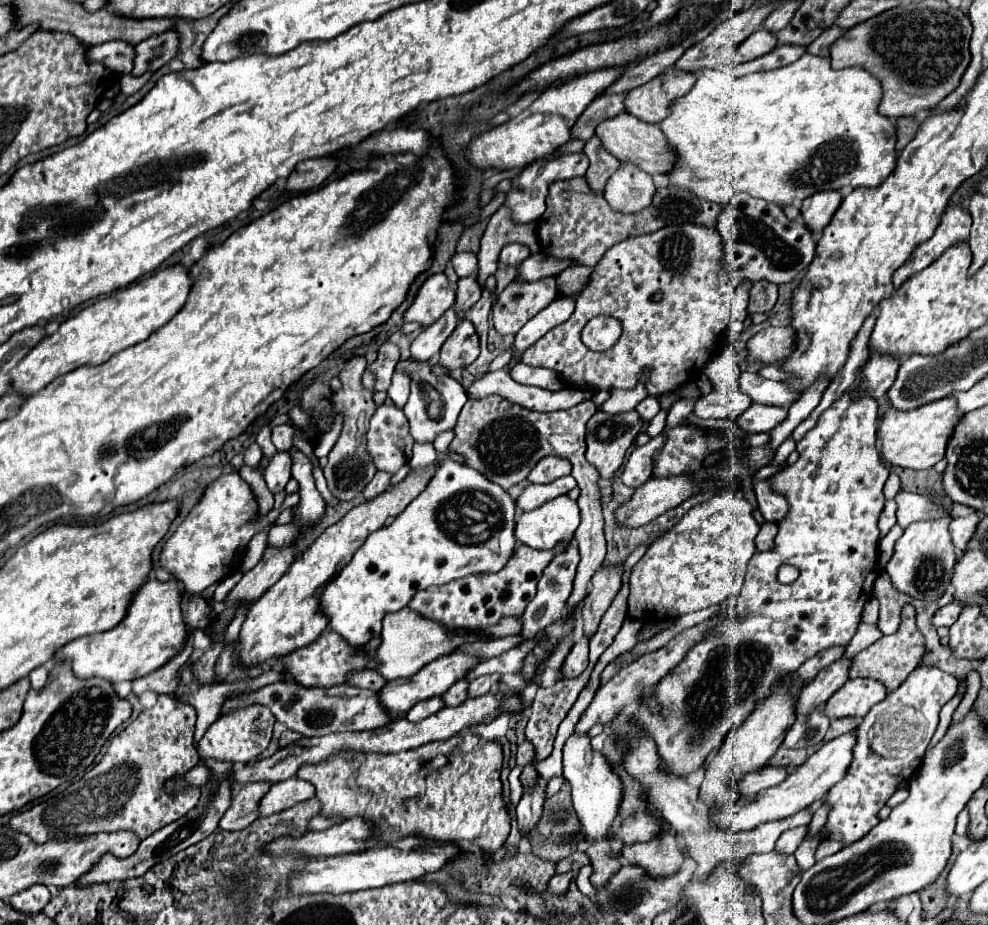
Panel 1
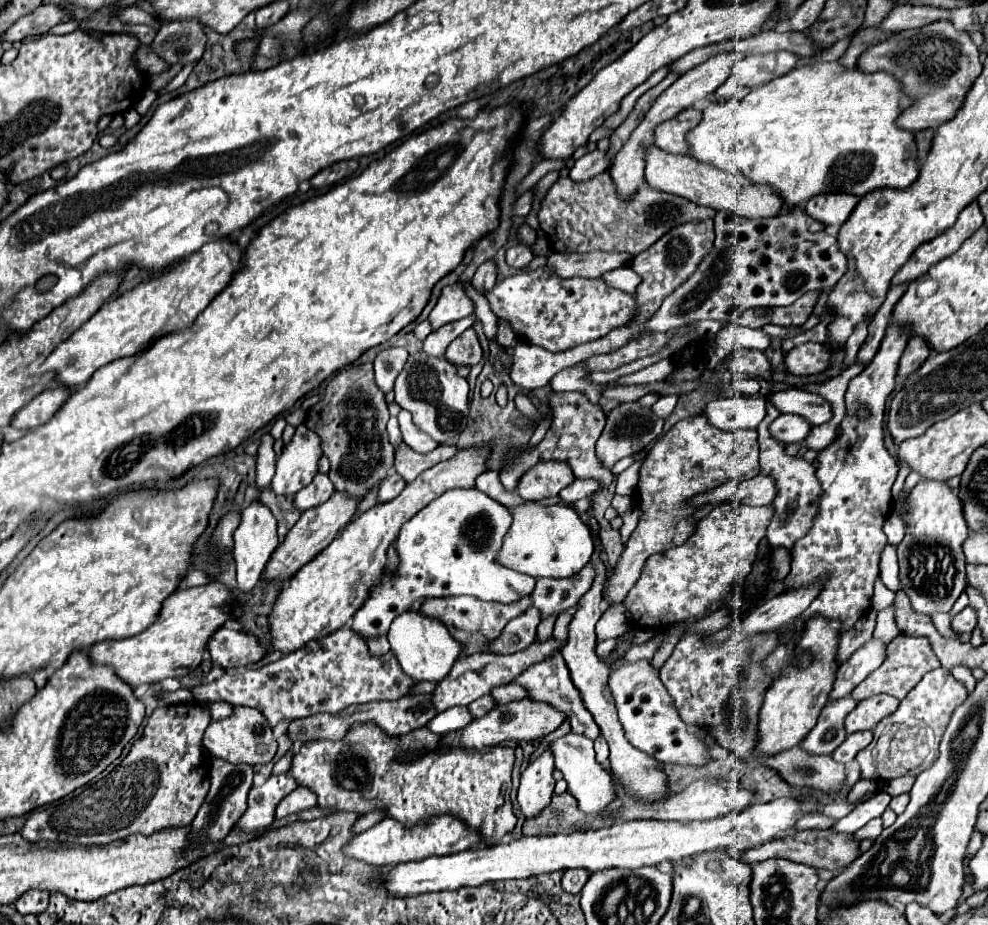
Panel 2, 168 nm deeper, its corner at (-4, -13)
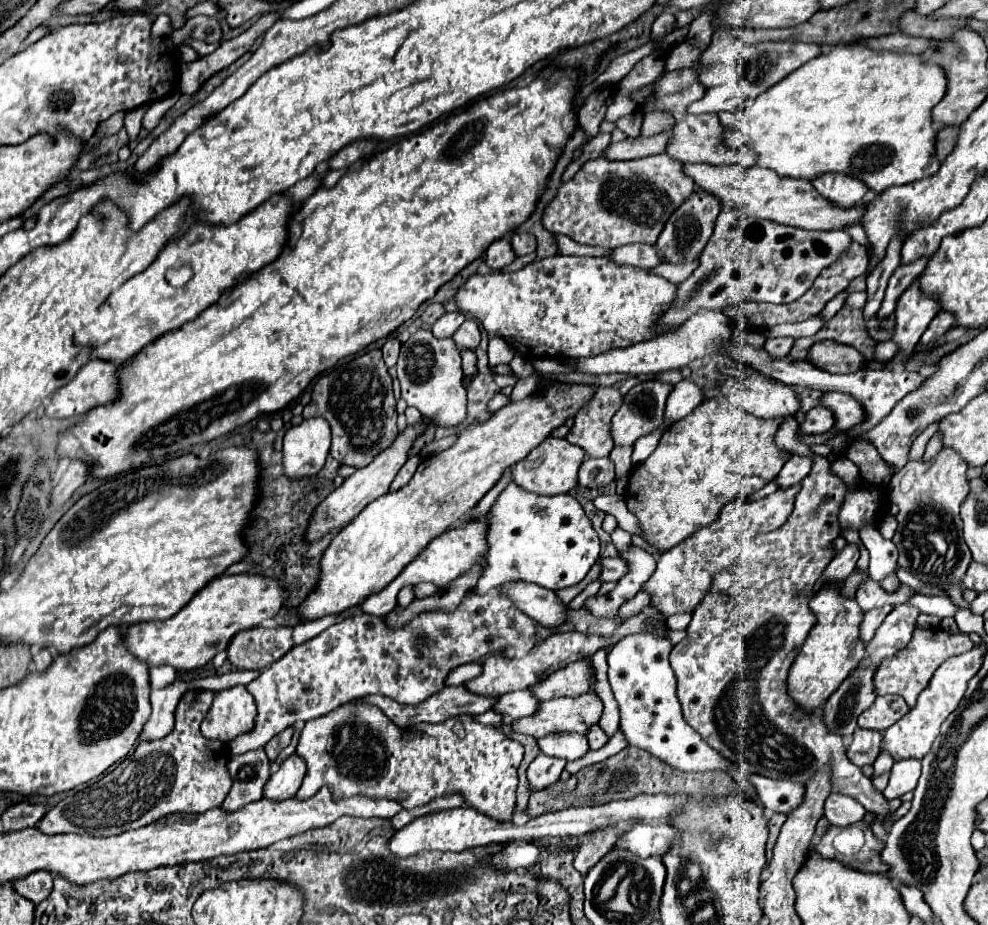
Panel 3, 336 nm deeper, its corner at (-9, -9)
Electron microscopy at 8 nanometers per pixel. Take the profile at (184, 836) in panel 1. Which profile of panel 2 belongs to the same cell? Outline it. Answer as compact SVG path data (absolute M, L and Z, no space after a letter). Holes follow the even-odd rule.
M212 759L210 793L192 823L194 831L202 831L202 835L206 835L206 839L222 839L222 835L226 835L226 831L230 831L230 827L234 827L236 821L246 811L246 797L252 787L252 777L254 777L254 767L248 763L234 765L224 759Z

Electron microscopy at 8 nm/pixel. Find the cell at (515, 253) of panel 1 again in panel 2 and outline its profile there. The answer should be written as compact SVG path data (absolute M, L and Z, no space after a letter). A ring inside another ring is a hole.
M524 243L506 249L506 261L508 261L510 267L516 267L516 269L524 269L532 261L532 257L534 255L532 255L530 247L524 245Z

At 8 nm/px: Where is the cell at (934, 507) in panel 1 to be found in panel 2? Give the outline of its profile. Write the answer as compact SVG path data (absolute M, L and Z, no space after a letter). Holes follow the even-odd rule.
M890 515L884 523L884 533L886 533L887 542L891 545L897 546L902 537L904 537L904 521L901 517L896 517L896 515Z

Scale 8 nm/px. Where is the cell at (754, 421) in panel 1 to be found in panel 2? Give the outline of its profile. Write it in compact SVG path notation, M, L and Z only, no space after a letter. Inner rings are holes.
M780 415L770 425L770 435L782 443L800 443L804 441L812 431L812 423L808 419L802 419L800 415Z

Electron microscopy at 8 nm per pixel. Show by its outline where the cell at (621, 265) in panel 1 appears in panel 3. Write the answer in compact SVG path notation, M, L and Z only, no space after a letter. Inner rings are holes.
M695 191L665 223L663 233L659 235L655 247L659 251L659 257L663 259L663 263L689 263L699 259L703 247L707 245L713 227L715 227L715 219L721 213L721 203L717 197L707 195L705 191Z

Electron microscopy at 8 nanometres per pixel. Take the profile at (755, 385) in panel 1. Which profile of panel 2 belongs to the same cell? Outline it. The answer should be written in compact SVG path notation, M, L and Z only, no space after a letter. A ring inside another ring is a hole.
M786 389L786 391L776 391L772 397L772 403L782 411L782 413L794 413L810 419L812 425L824 425L832 417L832 405L822 399L816 393L802 391L802 389Z

